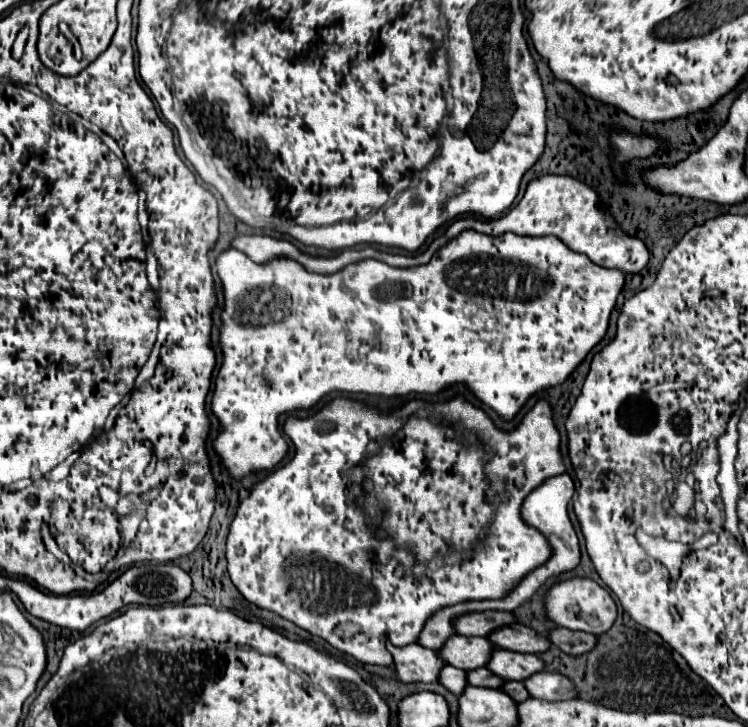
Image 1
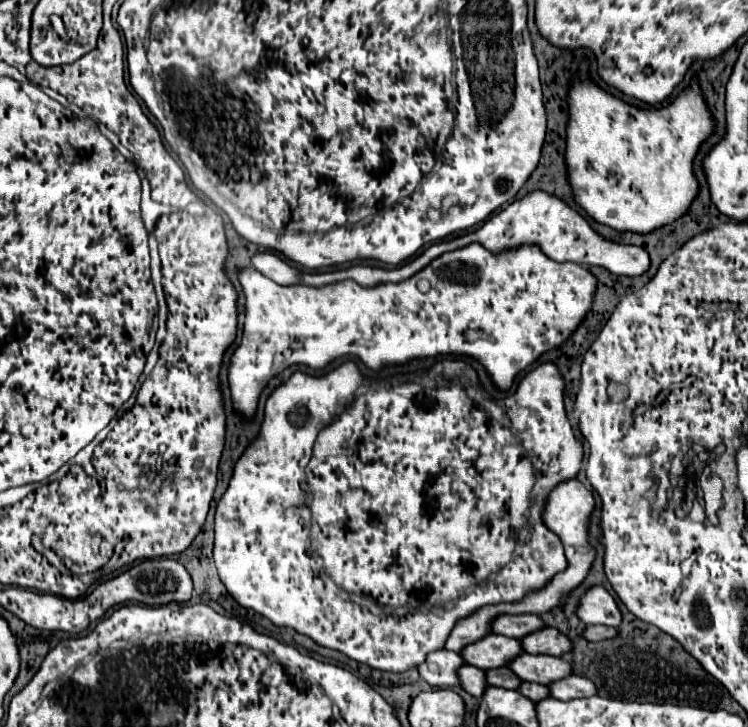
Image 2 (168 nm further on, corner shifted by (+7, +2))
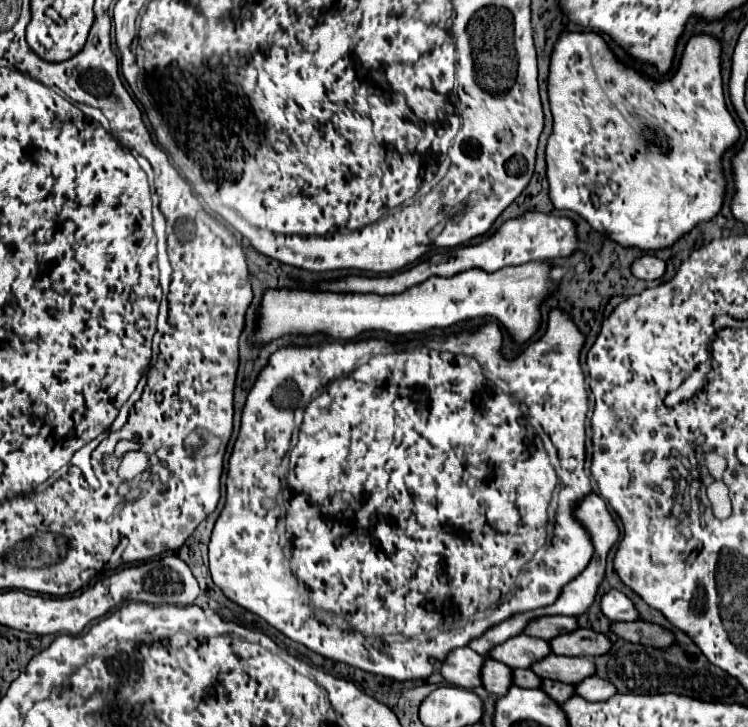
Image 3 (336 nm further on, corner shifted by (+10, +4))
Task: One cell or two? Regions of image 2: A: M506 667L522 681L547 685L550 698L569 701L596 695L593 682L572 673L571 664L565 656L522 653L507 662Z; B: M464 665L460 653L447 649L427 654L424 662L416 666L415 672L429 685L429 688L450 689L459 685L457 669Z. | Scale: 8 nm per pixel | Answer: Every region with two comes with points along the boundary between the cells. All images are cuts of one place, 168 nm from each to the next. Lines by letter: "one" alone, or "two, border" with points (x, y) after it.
A: two, border (571, 673), (558, 679), (545, 684)
B: one

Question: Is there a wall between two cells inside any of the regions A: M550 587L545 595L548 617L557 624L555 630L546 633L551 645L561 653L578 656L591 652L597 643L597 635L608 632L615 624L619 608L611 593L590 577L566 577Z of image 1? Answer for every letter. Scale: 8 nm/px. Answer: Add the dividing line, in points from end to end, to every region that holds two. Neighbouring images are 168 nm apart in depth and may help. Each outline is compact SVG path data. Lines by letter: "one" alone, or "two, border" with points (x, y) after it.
A: two, border (557, 627), (578, 629), (596, 635)

